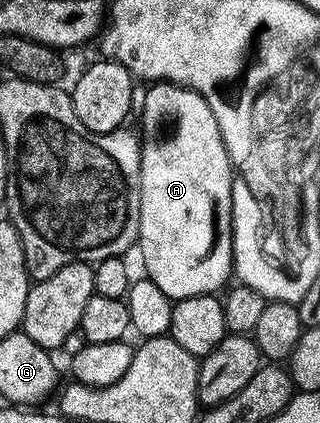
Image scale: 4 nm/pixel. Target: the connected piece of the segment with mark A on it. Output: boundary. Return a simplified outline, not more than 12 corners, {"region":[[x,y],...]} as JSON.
{"region":[[198,93],[144,99],[147,278],[173,301],[234,275],[234,164]]}

